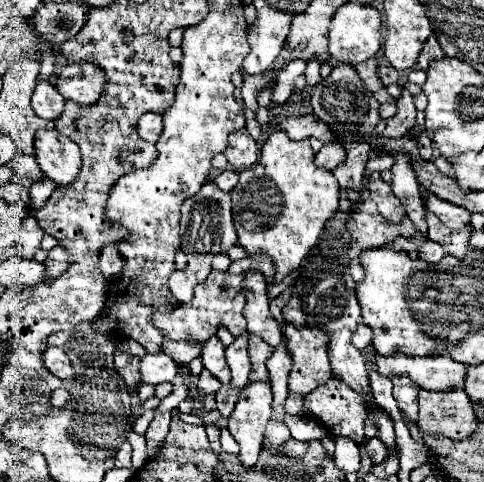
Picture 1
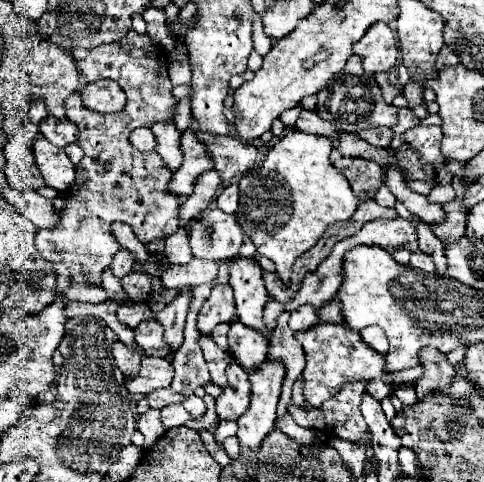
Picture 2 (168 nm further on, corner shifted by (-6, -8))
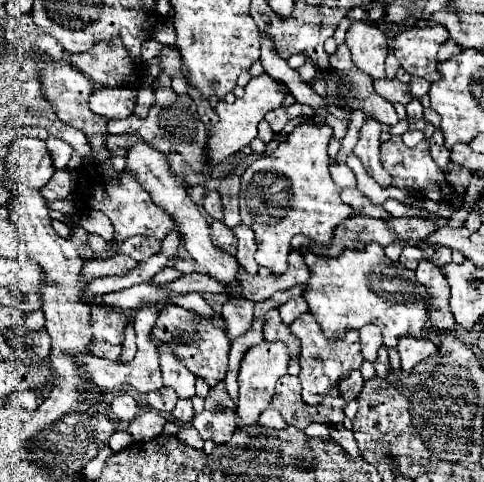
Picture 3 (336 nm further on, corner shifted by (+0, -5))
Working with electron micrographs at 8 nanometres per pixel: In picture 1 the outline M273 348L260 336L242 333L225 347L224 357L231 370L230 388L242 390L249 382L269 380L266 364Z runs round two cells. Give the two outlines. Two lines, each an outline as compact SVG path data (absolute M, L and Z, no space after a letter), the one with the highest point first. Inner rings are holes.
M242 333L239 338L225 347L224 357L231 370L230 388L242 390L249 383L251 369L250 355L247 349L248 333Z
M248 333L247 349L251 363L249 382L269 380L266 364L272 356L273 348L264 342L260 336Z

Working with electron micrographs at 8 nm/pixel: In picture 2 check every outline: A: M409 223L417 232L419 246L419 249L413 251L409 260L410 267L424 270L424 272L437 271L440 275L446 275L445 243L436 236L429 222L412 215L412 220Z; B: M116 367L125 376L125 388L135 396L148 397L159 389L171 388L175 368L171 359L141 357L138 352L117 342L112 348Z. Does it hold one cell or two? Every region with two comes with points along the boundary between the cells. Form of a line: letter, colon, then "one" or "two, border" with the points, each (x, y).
A: two, border (418, 249), (421, 249), (429, 257), (436, 270)
B: two, border (141, 357), (137, 373), (126, 378)

